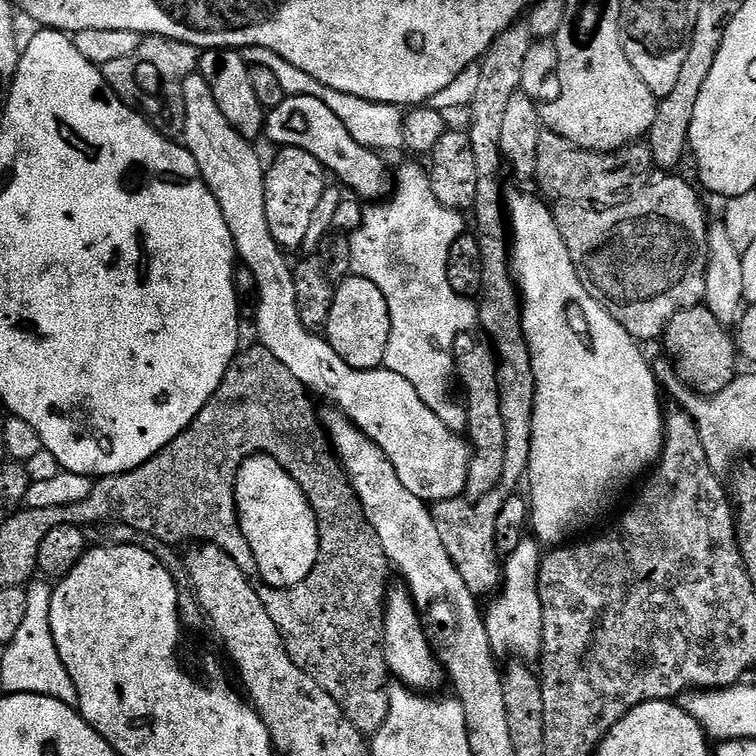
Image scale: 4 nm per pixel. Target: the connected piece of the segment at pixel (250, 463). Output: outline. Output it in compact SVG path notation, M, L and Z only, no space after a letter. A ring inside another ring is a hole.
M256 453L244 460L235 480L236 512L249 553L269 588L292 588L304 581L317 564L320 529L316 512L284 467L273 456Z

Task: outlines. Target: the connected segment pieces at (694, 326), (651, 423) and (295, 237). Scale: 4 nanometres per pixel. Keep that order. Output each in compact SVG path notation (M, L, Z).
M706 306L687 308L674 318L670 318L664 325L662 345L670 357L677 376L684 381L693 392L706 397L717 396L730 382L734 382L738 375L736 360L738 349L729 325L723 324L710 314Z
M508 192L506 196L506 220L510 225L511 270L522 301L524 336L528 340L529 354L533 362L534 378L536 379L534 434L530 442L530 462L528 463L526 488L529 488L527 491L530 493L532 505L530 528L535 539L544 546L564 546L575 537L572 536L575 532L580 532L583 528L598 523L611 510L612 503L619 498L620 491L624 488L624 480L630 479L631 476L641 475L640 477L643 477L659 461L661 454L664 453L664 418L666 412L665 409L660 409L662 389L656 382L649 357L646 358L640 353L641 345L638 341L588 293L586 286L582 286L574 262L570 262L570 250L566 250L566 242L562 242L562 234L556 225L553 209L548 209L543 204L545 201L539 195L536 196L531 196L528 192Z
M281 147L267 165L264 173L264 189L266 190L266 226L274 236L274 242L285 250L303 249L306 230L310 230L310 217L326 187L326 173L308 152L307 148Z

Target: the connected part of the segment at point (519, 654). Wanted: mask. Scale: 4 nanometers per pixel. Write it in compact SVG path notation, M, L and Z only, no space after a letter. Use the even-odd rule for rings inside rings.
M526 538L518 545L518 550L503 561L502 587L495 597L492 613L486 616L493 653L505 652L512 656L508 658L519 658L524 662L539 661L542 650L542 598L538 598L541 559L541 545L535 539Z

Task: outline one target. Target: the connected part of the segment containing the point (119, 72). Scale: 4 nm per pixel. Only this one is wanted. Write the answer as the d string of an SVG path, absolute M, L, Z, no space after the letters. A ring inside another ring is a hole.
M150 36L141 39L134 54L103 64L104 81L123 104L144 116L163 136L180 138L186 126L184 83L199 69L201 55L201 49L193 44L165 36Z

